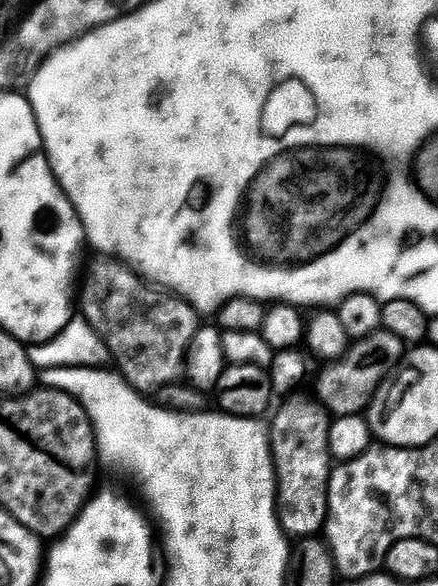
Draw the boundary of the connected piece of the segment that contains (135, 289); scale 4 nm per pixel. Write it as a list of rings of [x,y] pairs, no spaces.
[[[100,255],[95,259],[97,261],[88,270],[83,270],[78,309],[108,345],[120,376],[129,387],[145,395],[153,395],[174,384],[179,377],[183,378],[192,340],[202,324],[201,314],[175,293],[145,281],[131,265],[117,261],[115,257]]]

